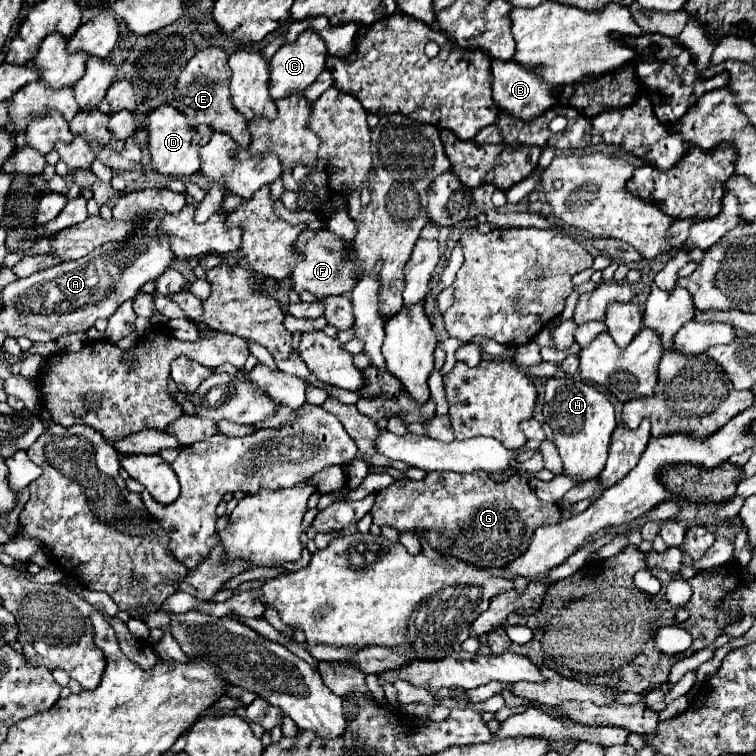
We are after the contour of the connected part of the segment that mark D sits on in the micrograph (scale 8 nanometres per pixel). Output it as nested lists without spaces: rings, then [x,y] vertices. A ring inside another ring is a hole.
[[[162,104],[148,116],[148,146],[152,154],[152,166],[160,174],[170,174],[170,176],[188,176],[200,170],[200,148],[208,144],[212,136],[212,128],[208,126],[196,126],[192,128],[186,122],[186,116],[178,112],[178,108],[170,104]]]

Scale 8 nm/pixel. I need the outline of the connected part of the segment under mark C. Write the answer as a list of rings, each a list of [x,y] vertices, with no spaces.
[[[312,30],[302,32],[292,44],[284,44],[270,60],[272,98],[280,100],[294,90],[304,90],[306,86],[310,86],[318,78],[318,74],[326,70],[326,56],[328,56],[328,48],[324,46],[324,40],[320,40],[320,36],[316,36]]]

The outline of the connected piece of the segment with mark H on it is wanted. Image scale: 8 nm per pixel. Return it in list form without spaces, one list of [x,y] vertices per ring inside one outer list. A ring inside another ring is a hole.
[[[548,378],[544,422],[554,430],[554,444],[564,462],[564,474],[576,476],[584,482],[602,472],[608,458],[610,434],[616,428],[616,418],[610,400],[596,390],[596,386],[576,378]]]

